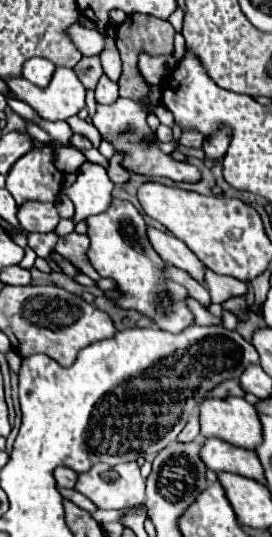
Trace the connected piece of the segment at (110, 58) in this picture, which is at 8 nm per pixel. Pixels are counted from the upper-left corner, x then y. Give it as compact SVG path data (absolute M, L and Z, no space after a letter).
M106 33L106 49L102 51L100 59L102 59L102 69L104 69L104 75L110 77L112 81L118 81L120 75L122 75L122 61L120 61L120 53L116 49L116 43L114 39Z

